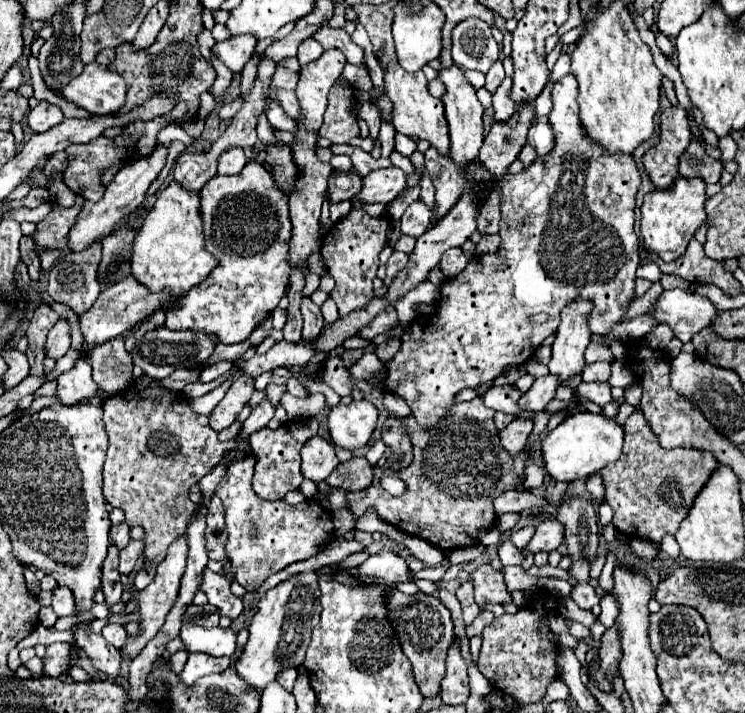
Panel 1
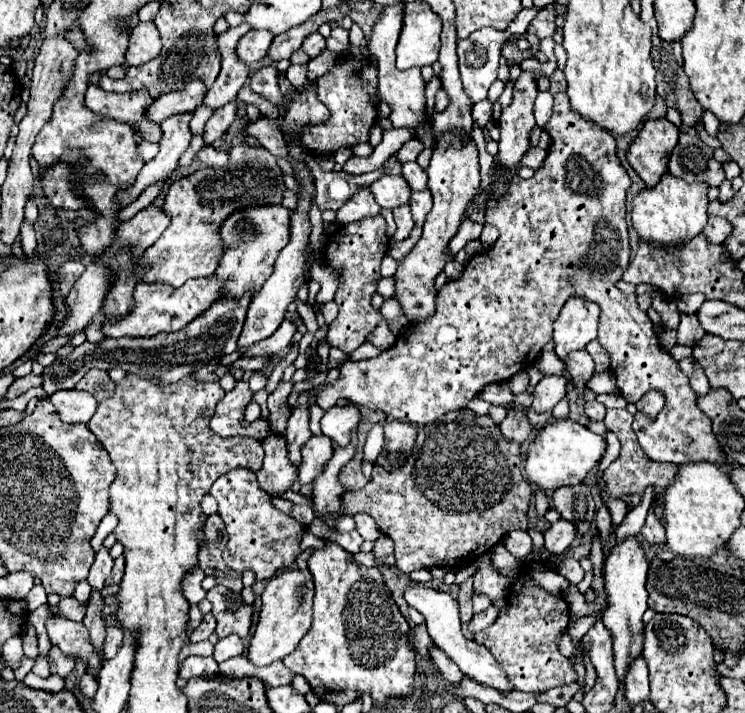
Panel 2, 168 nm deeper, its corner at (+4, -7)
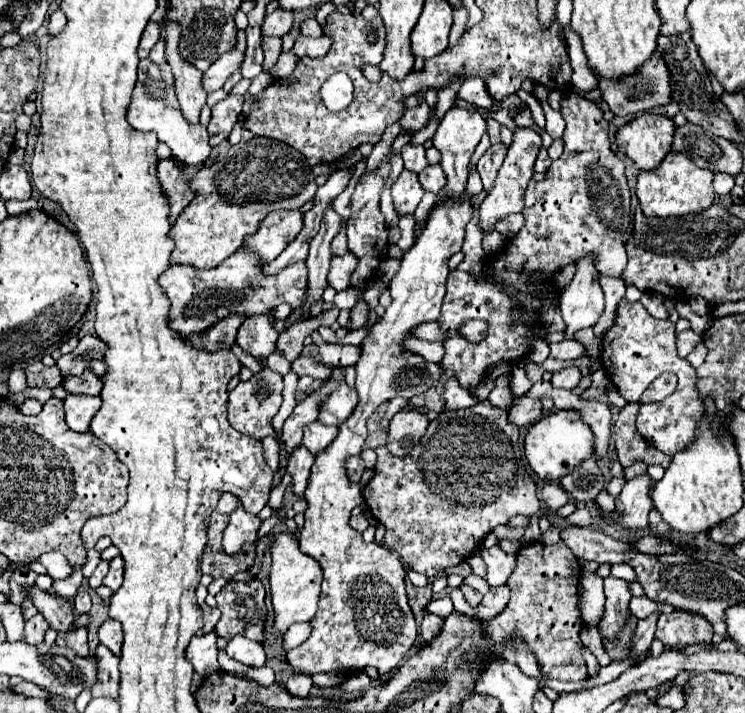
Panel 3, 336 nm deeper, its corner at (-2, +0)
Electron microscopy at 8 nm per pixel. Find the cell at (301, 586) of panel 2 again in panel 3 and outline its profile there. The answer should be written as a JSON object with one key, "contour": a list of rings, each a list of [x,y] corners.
{"contour":[[[290,531],[278,533],[270,545],[272,553],[272,569],[270,569],[270,593],[272,605],[276,611],[274,633],[284,635],[292,623],[310,621],[316,613],[316,603],[320,597],[320,583],[322,583],[322,567],[310,555],[300,551],[298,537]]]}

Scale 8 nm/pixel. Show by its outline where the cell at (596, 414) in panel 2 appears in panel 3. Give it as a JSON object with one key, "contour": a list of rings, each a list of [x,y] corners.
{"contour":[[[582,399],[580,415],[582,415],[584,423],[594,433],[594,453],[596,453],[596,457],[598,459],[608,457],[608,445],[610,445],[610,435],[612,435],[610,407],[606,403],[600,403],[600,401]]]}

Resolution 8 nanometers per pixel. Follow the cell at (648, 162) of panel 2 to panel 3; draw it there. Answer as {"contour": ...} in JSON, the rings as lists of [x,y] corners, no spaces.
{"contour":[[[642,113],[616,131],[616,145],[640,169],[656,169],[672,149],[674,123],[664,115]]]}

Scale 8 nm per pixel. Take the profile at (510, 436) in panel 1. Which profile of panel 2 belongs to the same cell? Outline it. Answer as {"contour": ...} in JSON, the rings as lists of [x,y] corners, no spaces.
{"contour":[[[508,412],[508,416],[504,418],[504,422],[500,424],[500,432],[504,434],[506,440],[510,442],[518,442],[518,444],[524,444],[528,438],[530,438],[530,432],[532,432],[532,426],[528,422],[528,418],[520,412]]]}

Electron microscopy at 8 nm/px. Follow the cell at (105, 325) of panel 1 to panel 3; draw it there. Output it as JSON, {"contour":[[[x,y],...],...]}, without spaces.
{"contour":[[[238,249],[238,253],[230,255],[222,265],[214,269],[194,269],[190,265],[172,265],[166,273],[160,275],[158,283],[166,291],[172,307],[170,307],[170,327],[176,329],[182,337],[190,337],[194,333],[206,333],[214,321],[222,321],[230,313],[242,313],[242,317],[252,317],[258,313],[268,313],[280,303],[288,303],[292,309],[302,307],[306,299],[306,281],[308,269],[302,261],[288,265],[276,275],[262,273],[262,261],[258,261],[258,253],[254,249]]]}

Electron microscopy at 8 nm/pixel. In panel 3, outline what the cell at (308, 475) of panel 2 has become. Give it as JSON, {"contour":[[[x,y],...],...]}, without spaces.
{"contour":[[[314,421],[310,425],[306,425],[304,429],[304,447],[312,453],[312,455],[318,455],[322,449],[326,449],[334,437],[338,435],[338,427],[334,425],[322,425],[320,421]]]}

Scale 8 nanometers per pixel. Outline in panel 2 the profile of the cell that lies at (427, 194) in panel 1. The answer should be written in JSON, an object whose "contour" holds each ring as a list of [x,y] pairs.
{"contour":[[[406,162],[402,172],[404,172],[404,178],[410,184],[412,192],[422,192],[426,188],[426,172],[420,168],[418,162]]]}

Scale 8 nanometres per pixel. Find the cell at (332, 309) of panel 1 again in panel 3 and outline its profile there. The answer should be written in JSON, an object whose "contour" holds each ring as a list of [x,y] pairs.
{"contour":[[[350,285],[346,291],[336,293],[336,297],[334,297],[334,305],[336,305],[338,309],[352,309],[352,307],[358,303],[358,297],[360,297],[358,289],[354,289],[354,287]]]}

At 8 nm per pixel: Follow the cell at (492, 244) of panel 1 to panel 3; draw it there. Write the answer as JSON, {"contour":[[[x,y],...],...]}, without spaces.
{"contour":[[[502,143],[498,145],[492,145],[484,155],[482,159],[478,161],[478,173],[482,177],[482,183],[484,183],[484,191],[490,191],[492,189],[492,183],[496,179],[496,173],[504,161],[504,155],[506,155],[506,147]]]}

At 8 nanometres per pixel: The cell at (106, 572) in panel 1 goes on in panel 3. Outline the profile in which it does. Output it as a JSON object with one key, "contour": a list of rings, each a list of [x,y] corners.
{"contour":[[[104,645],[96,647],[96,657],[98,657],[98,681],[92,687],[92,697],[118,697],[120,681],[118,657],[114,657],[112,651],[106,649]]]}

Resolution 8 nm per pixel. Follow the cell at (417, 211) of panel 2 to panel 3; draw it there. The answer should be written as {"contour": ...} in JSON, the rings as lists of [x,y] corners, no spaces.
{"contour":[[[428,165],[420,173],[420,183],[428,193],[440,193],[442,185],[446,185],[446,173],[442,173],[440,165]]]}

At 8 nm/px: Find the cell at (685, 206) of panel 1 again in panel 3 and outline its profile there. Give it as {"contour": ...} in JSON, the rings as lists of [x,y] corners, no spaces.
{"contour":[[[670,151],[656,169],[638,173],[636,195],[644,215],[648,217],[680,217],[684,213],[700,213],[714,203],[712,177],[714,175],[708,169],[700,169],[684,153]]]}

